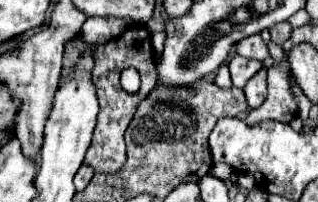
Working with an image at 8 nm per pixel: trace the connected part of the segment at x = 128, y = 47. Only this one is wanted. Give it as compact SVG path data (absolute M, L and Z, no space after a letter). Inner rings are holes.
M131 25L123 35L103 43L103 45L89 45L85 43L81 37L73 37L69 45L71 51L93 51L93 71L91 71L91 79L95 83L95 89L97 89L97 99L99 99L99 105L101 105L101 111L97 115L97 127L95 127L95 133L93 133L93 141L91 141L91 147L85 155L85 165L93 167L95 171L101 171L101 173L117 173L121 171L121 167L125 165L125 129L129 127L131 119L133 119L133 113L137 111L137 105L141 103L141 99L145 99L145 95L149 95L149 91L155 87L155 81L157 81L157 71L155 71L155 53L151 49L151 43L149 41L133 41L133 37L137 37L137 25ZM127 67L135 67L141 75L141 89L135 93L135 95L129 95L127 91L123 91L121 83L119 83L119 75L123 69Z

